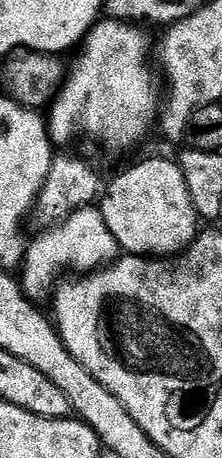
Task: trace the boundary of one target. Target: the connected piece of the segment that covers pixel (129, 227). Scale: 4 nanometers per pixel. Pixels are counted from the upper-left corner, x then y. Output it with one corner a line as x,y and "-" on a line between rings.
173,158
146,159
143,163
120,172
111,183
109,180
100,199
100,210
104,221
108,221
108,229
112,229
112,237
116,237
119,248
127,255
173,257
185,251
200,233
200,220
192,205
184,173

